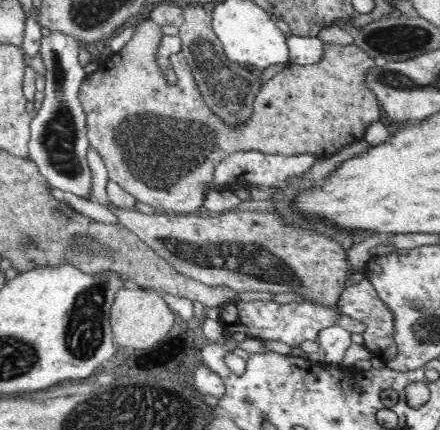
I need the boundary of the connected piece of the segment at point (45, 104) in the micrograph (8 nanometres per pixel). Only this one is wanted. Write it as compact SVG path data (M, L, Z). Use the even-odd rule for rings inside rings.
M50 31L44 37L44 67L46 67L46 91L40 99L38 115L30 125L30 157L36 163L42 177L58 191L68 191L84 197L92 191L90 169L86 155L90 149L86 115L80 105L82 83L90 77L86 67L80 63L80 43L64 33Z

